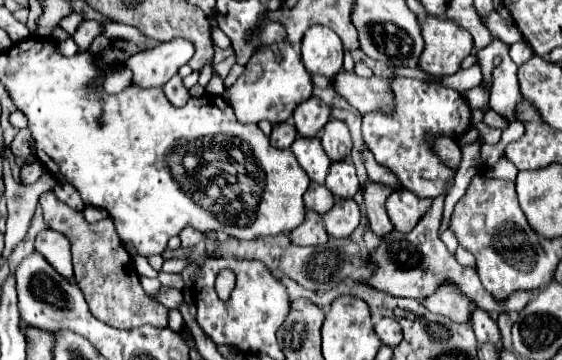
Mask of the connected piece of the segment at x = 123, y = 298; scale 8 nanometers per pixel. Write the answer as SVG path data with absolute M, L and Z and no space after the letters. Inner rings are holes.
M44 192L40 196L40 206L44 210L44 220L48 228L62 232L70 240L76 284L98 320L114 328L136 328L144 324L152 324L156 328L168 326L169 309L152 300L142 290L138 272L132 264L132 256L122 246L122 240L118 238L114 222L110 218L100 220L96 224L88 224L82 212L76 212L68 204L60 202L54 192Z

